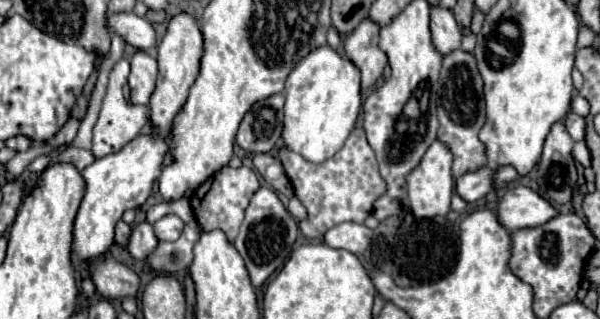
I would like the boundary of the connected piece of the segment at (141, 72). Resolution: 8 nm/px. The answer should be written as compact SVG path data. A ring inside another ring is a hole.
M137 51L131 59L131 73L129 73L133 105L149 103L149 97L155 89L155 79L157 79L157 61L149 53Z

